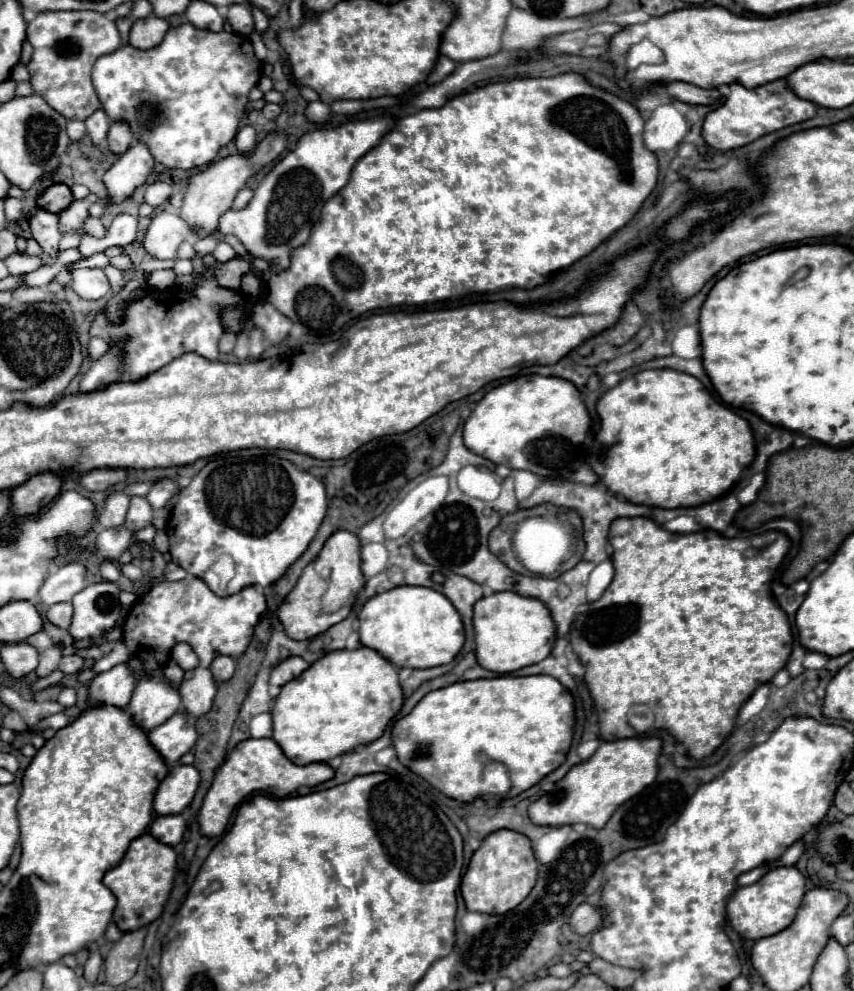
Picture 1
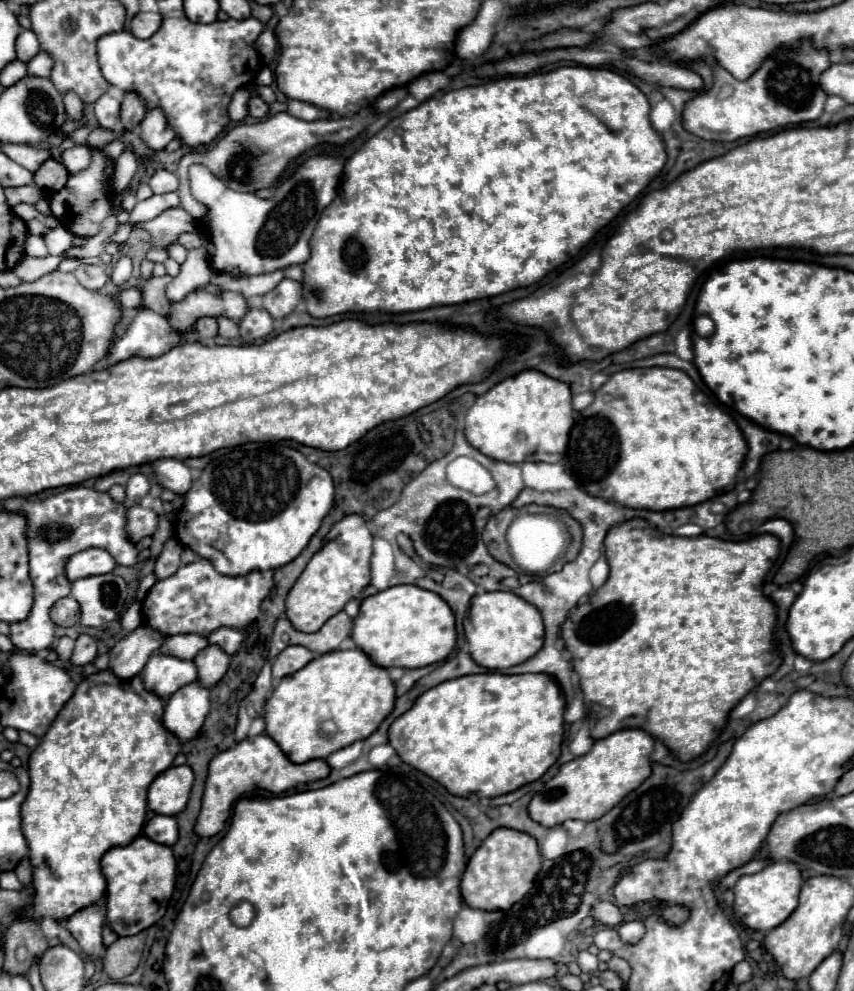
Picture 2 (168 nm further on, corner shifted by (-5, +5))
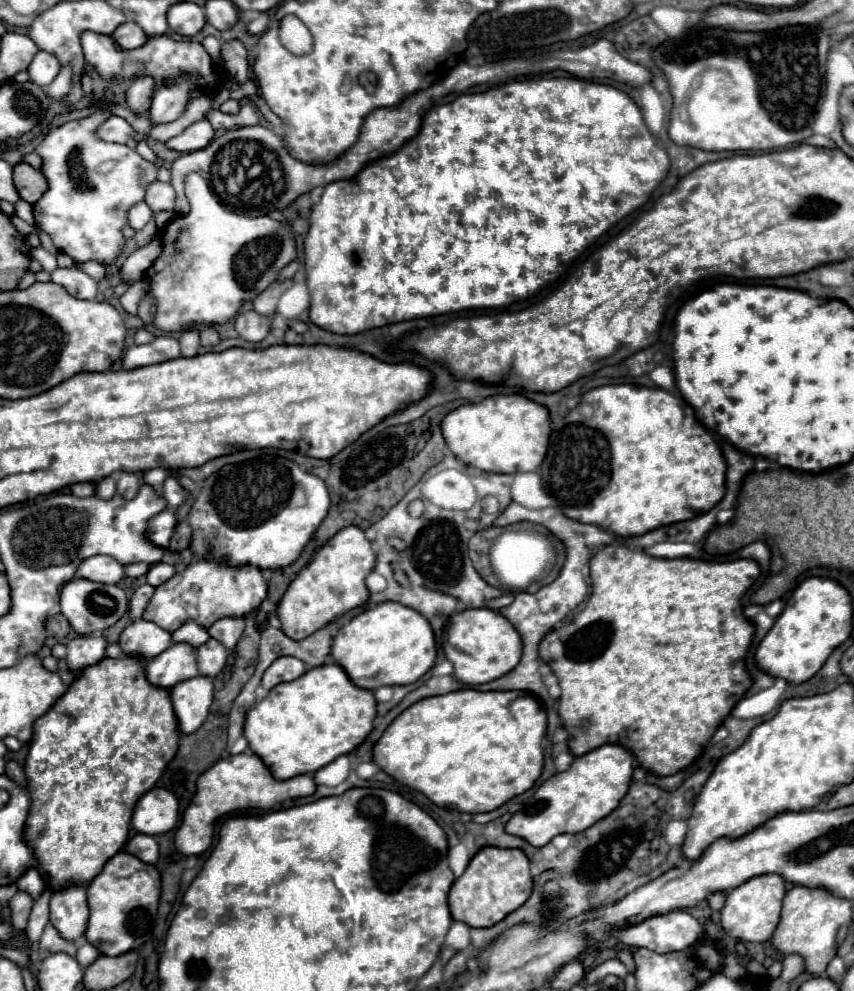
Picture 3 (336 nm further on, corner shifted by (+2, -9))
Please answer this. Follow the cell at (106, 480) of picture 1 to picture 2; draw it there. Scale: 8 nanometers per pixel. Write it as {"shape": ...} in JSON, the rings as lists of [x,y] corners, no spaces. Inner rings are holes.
{"shape":[[[158,459],[158,461],[150,463],[150,467],[154,469],[156,481],[158,481],[158,485],[162,489],[168,489],[168,491],[174,491],[178,495],[184,495],[192,485],[190,467],[186,467],[178,459]]]}

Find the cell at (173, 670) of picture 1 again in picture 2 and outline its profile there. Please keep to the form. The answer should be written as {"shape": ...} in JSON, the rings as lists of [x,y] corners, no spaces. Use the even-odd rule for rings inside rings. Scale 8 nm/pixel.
{"shape":[[[182,633],[166,637],[162,647],[156,651],[158,655],[172,655],[182,661],[192,661],[198,651],[202,651],[208,645],[208,639],[194,633]]]}

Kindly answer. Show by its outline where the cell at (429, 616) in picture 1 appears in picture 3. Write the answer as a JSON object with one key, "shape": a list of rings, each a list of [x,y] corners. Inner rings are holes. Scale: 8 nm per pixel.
{"shape":[[[391,601],[353,617],[339,629],[331,645],[331,657],[343,667],[353,685],[369,691],[383,685],[415,683],[433,667],[435,655],[435,637],[429,621],[421,613]]]}

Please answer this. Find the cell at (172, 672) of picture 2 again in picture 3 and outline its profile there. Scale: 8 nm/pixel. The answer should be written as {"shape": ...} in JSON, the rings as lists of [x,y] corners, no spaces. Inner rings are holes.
{"shape":[[[173,643],[169,649],[149,659],[145,669],[147,669],[147,679],[153,685],[165,689],[173,687],[179,681],[199,675],[195,649],[189,643]]]}

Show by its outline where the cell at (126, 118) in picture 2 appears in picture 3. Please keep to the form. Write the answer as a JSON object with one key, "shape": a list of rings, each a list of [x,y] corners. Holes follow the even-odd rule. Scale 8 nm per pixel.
{"shape":[[[149,75],[135,77],[125,93],[125,99],[127,99],[127,105],[131,107],[131,111],[135,111],[135,113],[147,111],[151,105],[153,91],[155,91],[155,81]]]}

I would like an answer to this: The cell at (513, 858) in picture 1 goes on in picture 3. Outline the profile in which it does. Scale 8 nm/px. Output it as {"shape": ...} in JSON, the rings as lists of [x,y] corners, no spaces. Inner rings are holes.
{"shape":[[[483,847],[469,863],[465,873],[455,879],[451,891],[449,891],[449,909],[451,917],[455,921],[467,923],[469,927],[493,927],[501,919],[505,919],[509,913],[519,909],[531,895],[533,879],[529,871],[529,859],[521,849],[499,849],[499,847]]]}

